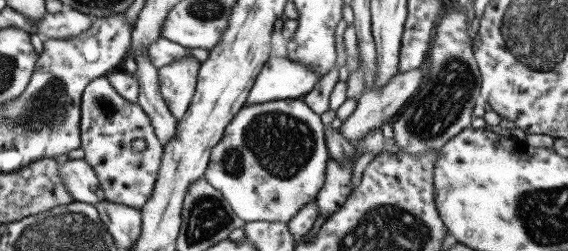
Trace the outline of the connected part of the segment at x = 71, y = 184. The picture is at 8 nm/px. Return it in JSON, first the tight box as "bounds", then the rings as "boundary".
{"bounds":[59,159,105,204],"boundary":[[[84,159],[69,160],[59,164],[59,177],[65,189],[71,193],[73,201],[93,204],[105,200],[103,189],[99,187],[99,179],[95,177],[89,163]]]}

